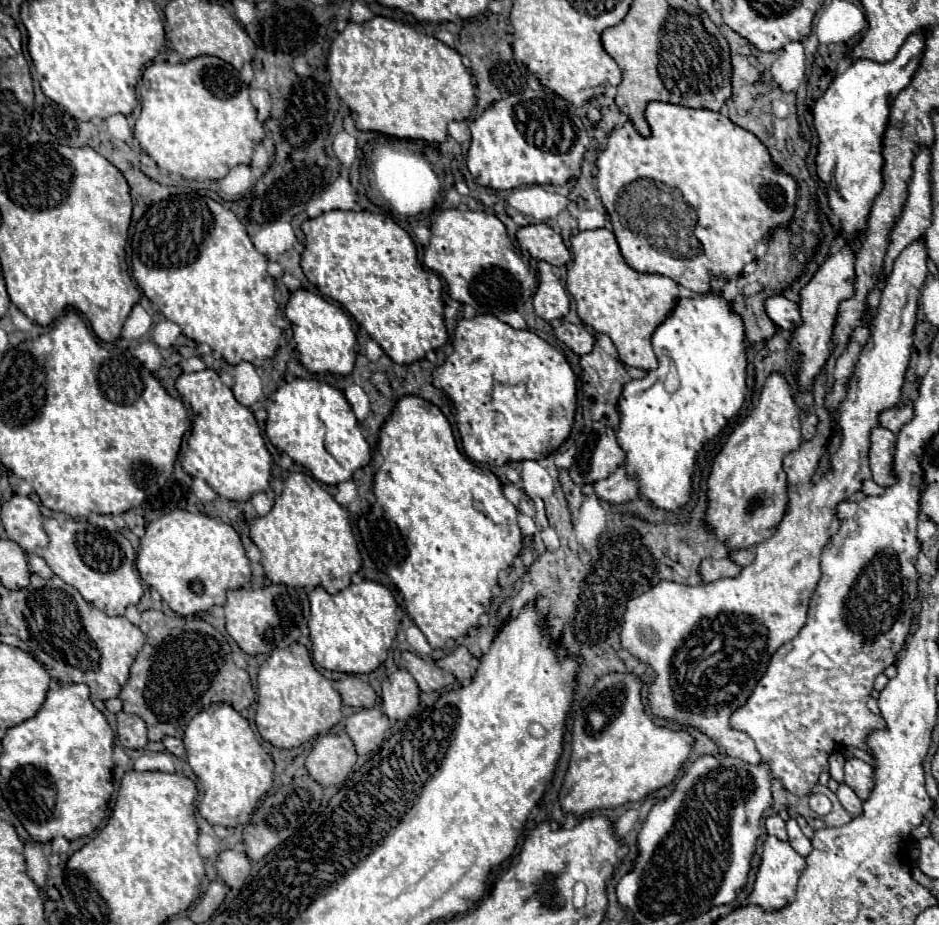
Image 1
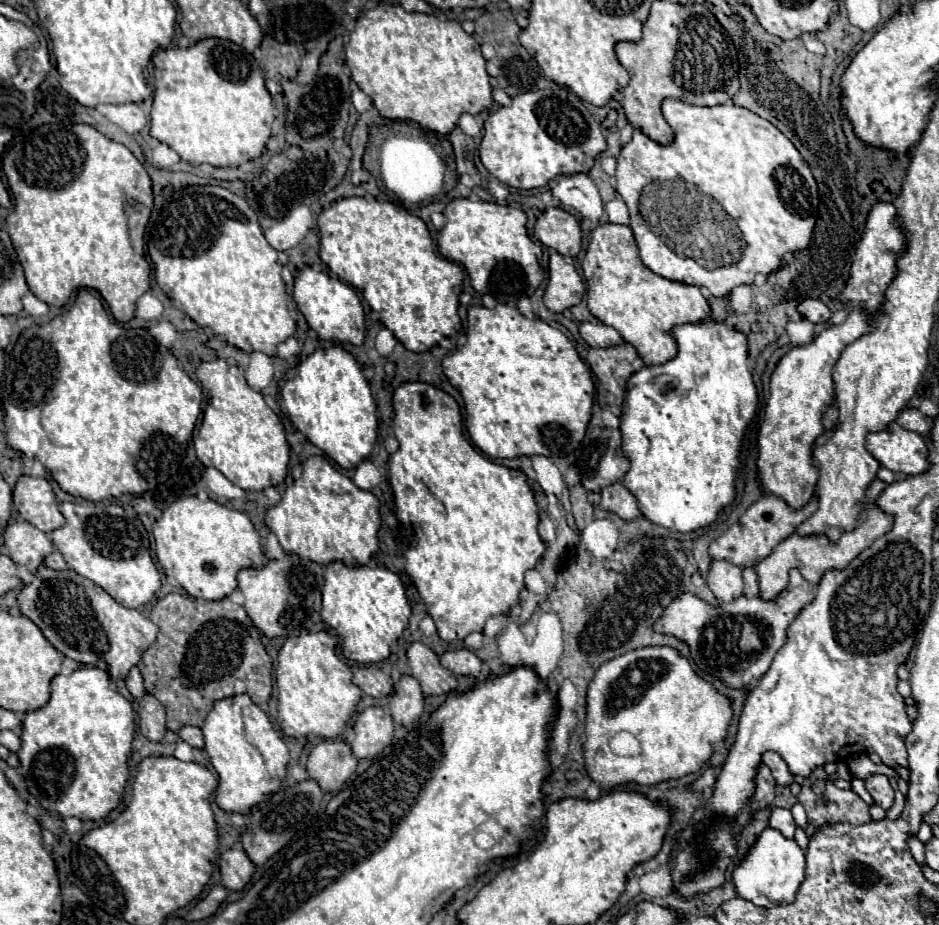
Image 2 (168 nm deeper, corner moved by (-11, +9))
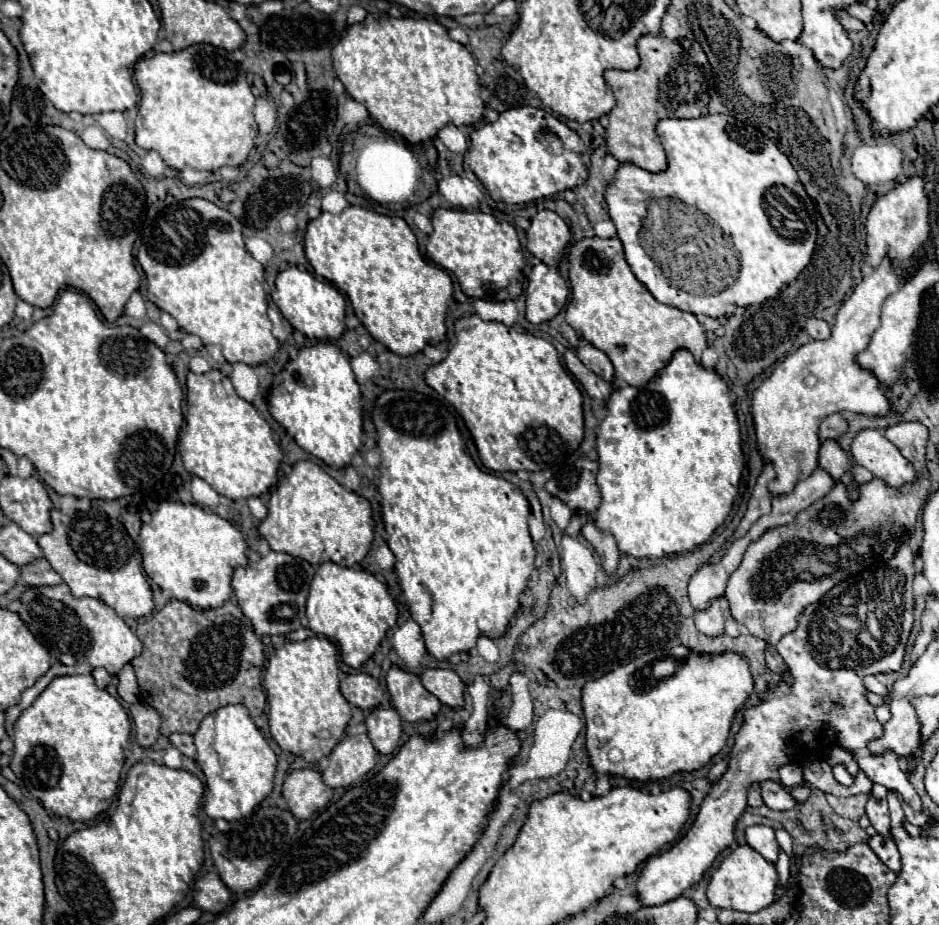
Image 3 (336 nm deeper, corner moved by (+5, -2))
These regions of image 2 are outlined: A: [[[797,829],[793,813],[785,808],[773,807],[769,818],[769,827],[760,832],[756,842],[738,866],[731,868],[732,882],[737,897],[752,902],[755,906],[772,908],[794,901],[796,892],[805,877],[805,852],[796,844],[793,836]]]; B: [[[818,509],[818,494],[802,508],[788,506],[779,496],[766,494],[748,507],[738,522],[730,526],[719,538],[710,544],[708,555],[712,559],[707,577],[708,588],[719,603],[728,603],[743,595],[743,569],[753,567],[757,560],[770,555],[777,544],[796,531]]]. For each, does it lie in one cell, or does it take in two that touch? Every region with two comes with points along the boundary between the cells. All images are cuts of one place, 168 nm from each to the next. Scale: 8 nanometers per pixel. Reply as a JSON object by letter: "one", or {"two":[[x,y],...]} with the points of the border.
{"A":{"two":[[768,827],[773,827],[785,837],[792,839]]},"B":{"two":[[712,561],[724,559],[742,569]]}}

